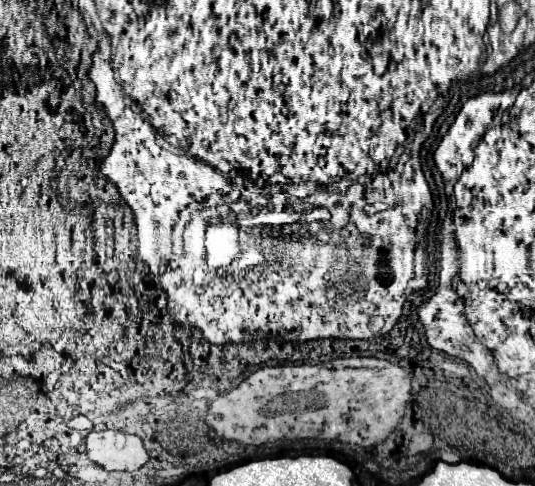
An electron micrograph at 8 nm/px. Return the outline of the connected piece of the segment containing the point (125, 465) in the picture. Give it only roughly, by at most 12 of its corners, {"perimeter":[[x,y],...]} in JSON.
{"perimeter":[[119,430],[89,432],[87,456],[105,470],[139,470],[143,440]]}

